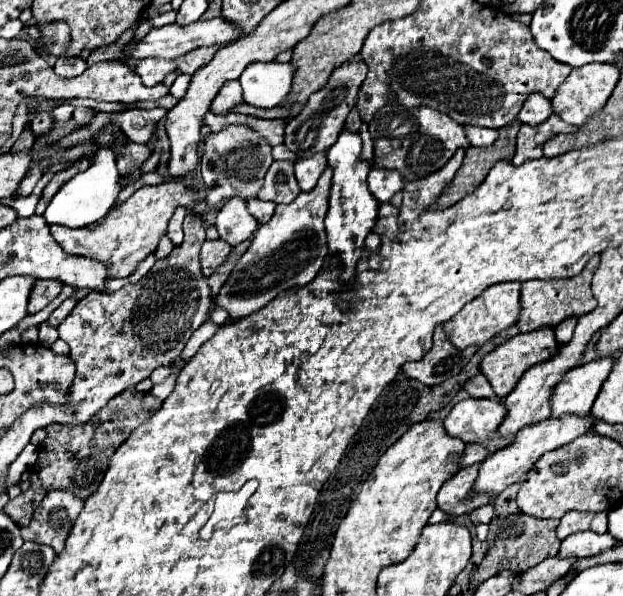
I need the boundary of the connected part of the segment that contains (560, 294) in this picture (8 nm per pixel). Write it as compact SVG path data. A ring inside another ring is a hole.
M594 255L586 267L582 269L580 275L570 277L570 279L550 279L550 281L526 281L522 283L522 295L520 295L520 319L518 319L518 329L520 331L534 331L544 325L558 325L566 317L580 317L596 309L596 299L592 295L590 283L592 275L600 263L600 257Z

